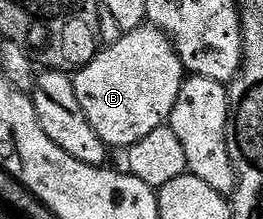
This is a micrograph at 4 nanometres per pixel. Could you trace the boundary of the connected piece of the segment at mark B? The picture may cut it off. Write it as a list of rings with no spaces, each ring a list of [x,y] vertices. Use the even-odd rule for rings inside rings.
[[[160,29],[128,30],[110,49],[104,49],[72,74],[74,91],[99,139],[109,147],[128,147],[168,122],[187,72],[174,45]]]

